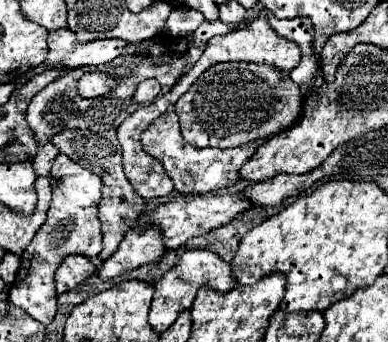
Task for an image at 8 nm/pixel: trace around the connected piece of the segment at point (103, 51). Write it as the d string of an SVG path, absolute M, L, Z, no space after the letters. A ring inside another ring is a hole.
M56 29L48 33L48 57L46 63L58 63L64 67L82 67L82 65L106 65L114 57L122 55L126 41L122 39L104 39L94 43L78 43L70 29Z

